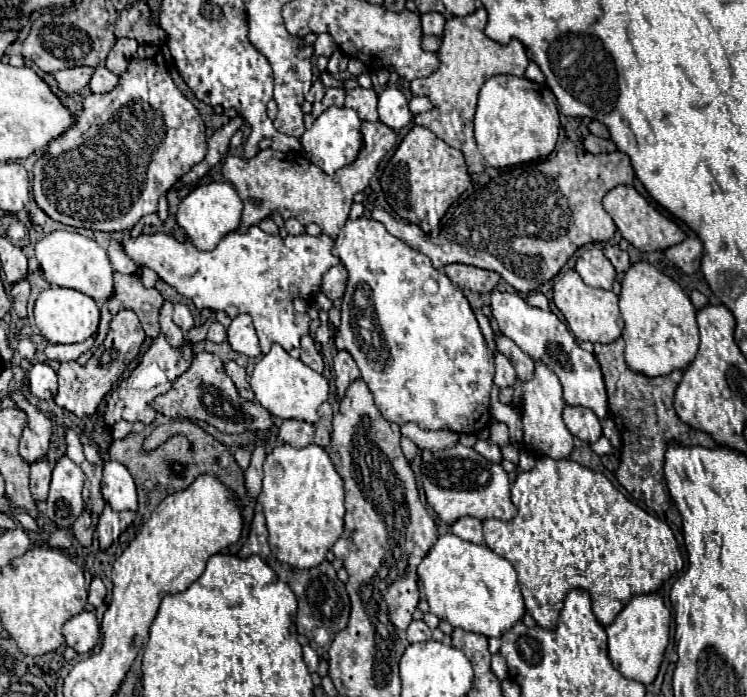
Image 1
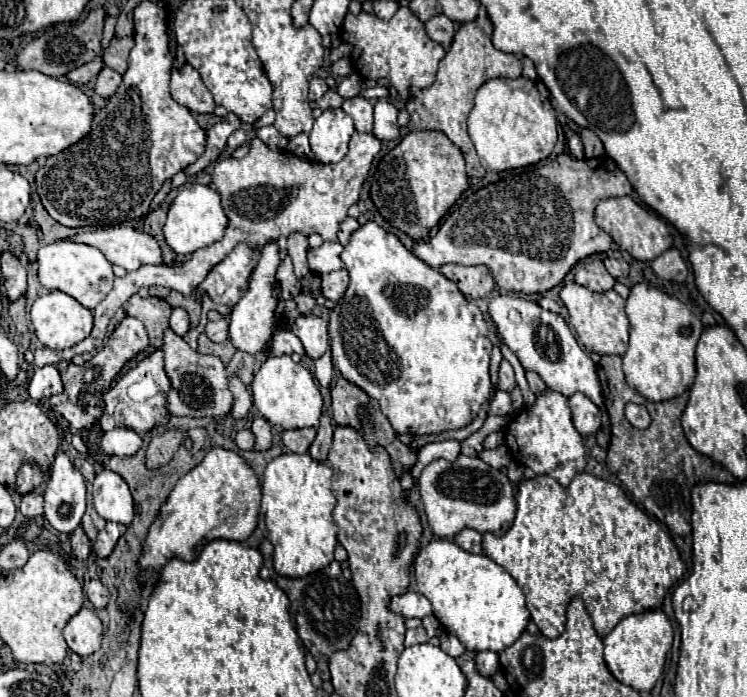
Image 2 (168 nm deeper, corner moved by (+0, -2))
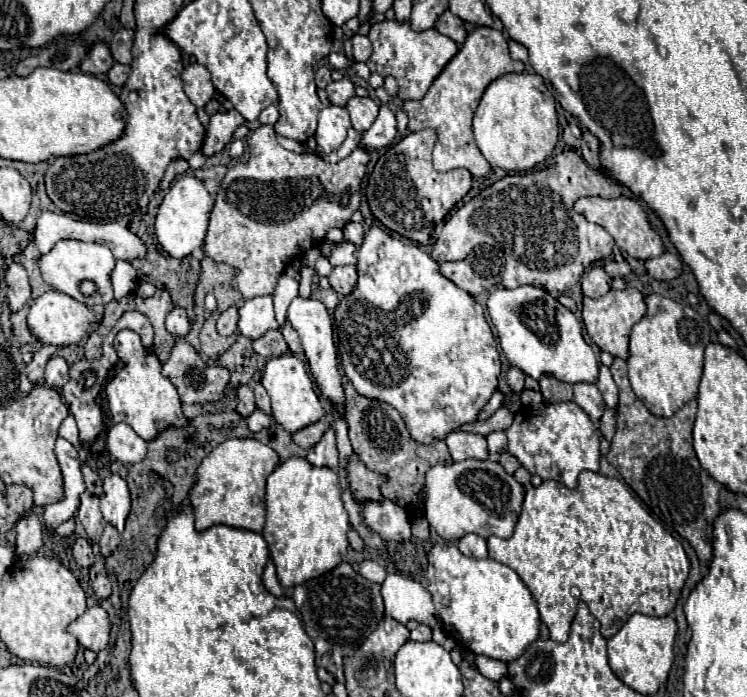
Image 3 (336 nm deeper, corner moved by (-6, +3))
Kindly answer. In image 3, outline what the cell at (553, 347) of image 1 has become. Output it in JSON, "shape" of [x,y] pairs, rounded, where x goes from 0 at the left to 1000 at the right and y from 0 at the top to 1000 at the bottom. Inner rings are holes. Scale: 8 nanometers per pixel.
{"shape":[[[699,409],[691,415],[669,412],[653,426],[653,449],[680,518],[712,544],[742,538],[747,547],[758,547],[763,552],[798,549],[801,515],[779,484],[776,461],[728,415],[712,409]]]}

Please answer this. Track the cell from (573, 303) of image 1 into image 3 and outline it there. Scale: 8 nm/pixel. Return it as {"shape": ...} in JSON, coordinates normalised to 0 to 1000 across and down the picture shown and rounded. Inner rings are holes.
{"shape":[[[817,415],[811,423],[793,429],[793,426],[782,426],[782,440],[779,440],[779,461],[782,469],[790,481],[790,486],[806,501],[814,504],[822,512],[841,512],[841,481],[843,472],[849,469],[849,463],[854,463],[865,449],[865,438],[862,438],[862,423],[854,415],[835,415],[835,418],[822,418]]]}

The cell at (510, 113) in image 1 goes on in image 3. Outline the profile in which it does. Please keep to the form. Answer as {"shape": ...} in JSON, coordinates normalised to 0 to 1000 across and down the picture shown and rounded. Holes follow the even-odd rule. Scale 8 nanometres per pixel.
{"shape":[[[680,105],[661,113],[651,125],[635,162],[635,199],[648,228],[659,240],[672,240],[677,245],[701,245],[728,234],[742,220],[747,194],[742,136],[718,105]]]}

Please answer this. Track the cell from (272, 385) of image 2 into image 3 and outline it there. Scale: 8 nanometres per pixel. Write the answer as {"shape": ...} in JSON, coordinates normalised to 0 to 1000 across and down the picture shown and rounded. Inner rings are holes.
{"shape":[[[391,506],[361,515],[356,521],[356,529],[353,529],[348,547],[361,567],[364,595],[367,595],[369,607],[375,607],[383,618],[394,621],[404,613],[412,613],[412,610],[423,607],[434,595],[434,584],[431,584],[428,570],[423,564],[423,552],[418,547],[415,535],[410,532],[410,524],[402,515],[396,515]]]}

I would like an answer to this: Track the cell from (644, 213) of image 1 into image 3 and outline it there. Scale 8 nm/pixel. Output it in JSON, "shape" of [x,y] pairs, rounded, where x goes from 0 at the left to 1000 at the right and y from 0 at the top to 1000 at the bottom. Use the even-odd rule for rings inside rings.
{"shape":[[[779,283],[771,288],[768,300],[774,306],[779,306],[787,317],[801,320],[803,326],[809,326],[825,346],[825,352],[841,363],[849,366],[851,372],[870,372],[870,369],[884,369],[892,357],[886,349],[886,340],[881,337],[881,331],[870,323],[867,306],[859,300],[859,294],[846,286],[846,283],[825,283],[825,286],[806,286],[806,283]]]}

